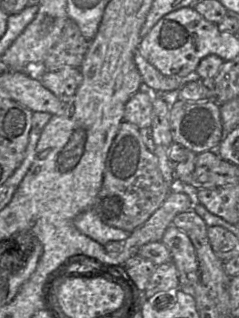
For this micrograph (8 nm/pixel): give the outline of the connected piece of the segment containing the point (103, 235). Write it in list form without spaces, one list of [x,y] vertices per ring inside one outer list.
[[[91,208],[76,217],[75,227],[84,235],[95,240],[102,246],[111,241],[125,241],[130,233],[105,224]]]

